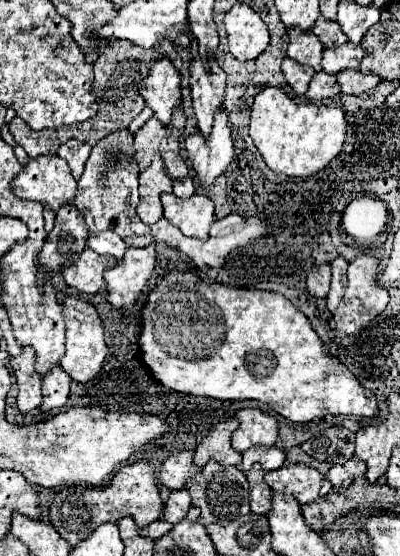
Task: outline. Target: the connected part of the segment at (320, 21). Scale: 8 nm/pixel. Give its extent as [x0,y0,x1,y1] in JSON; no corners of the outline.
[311,16,349,46]

